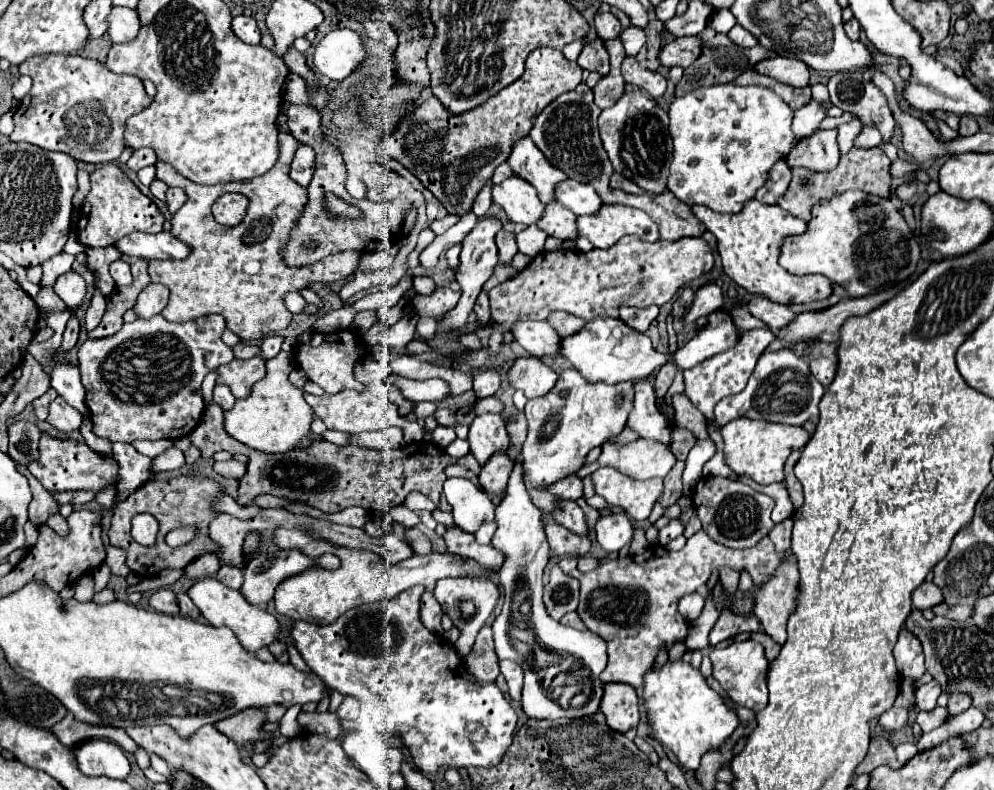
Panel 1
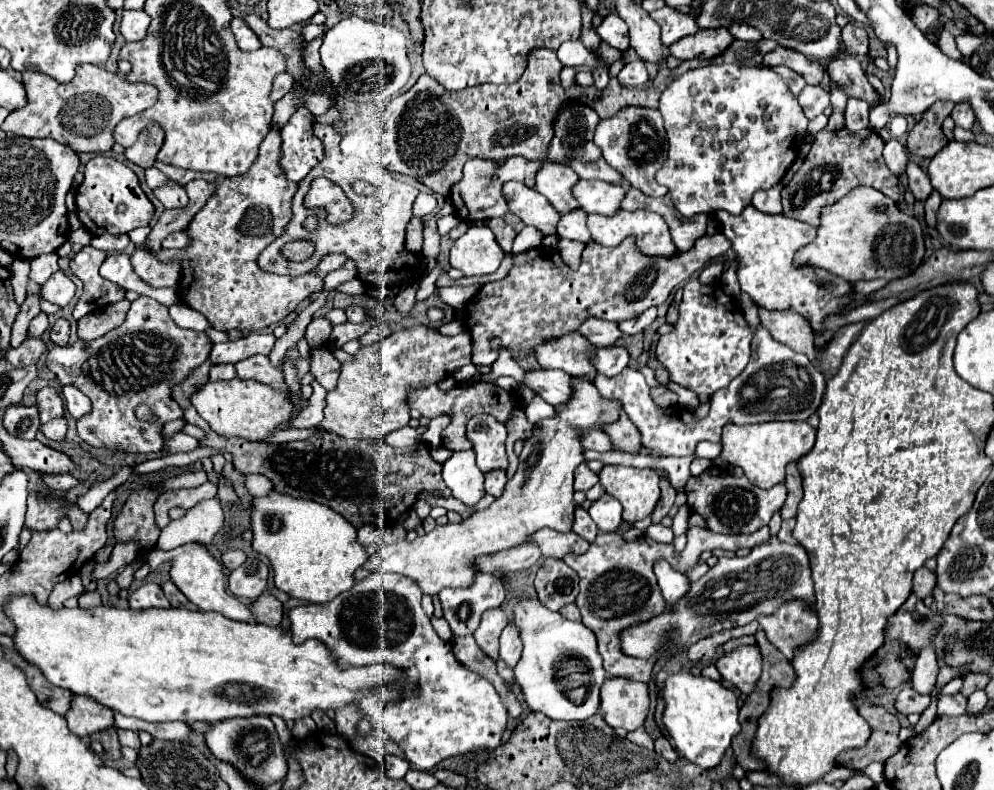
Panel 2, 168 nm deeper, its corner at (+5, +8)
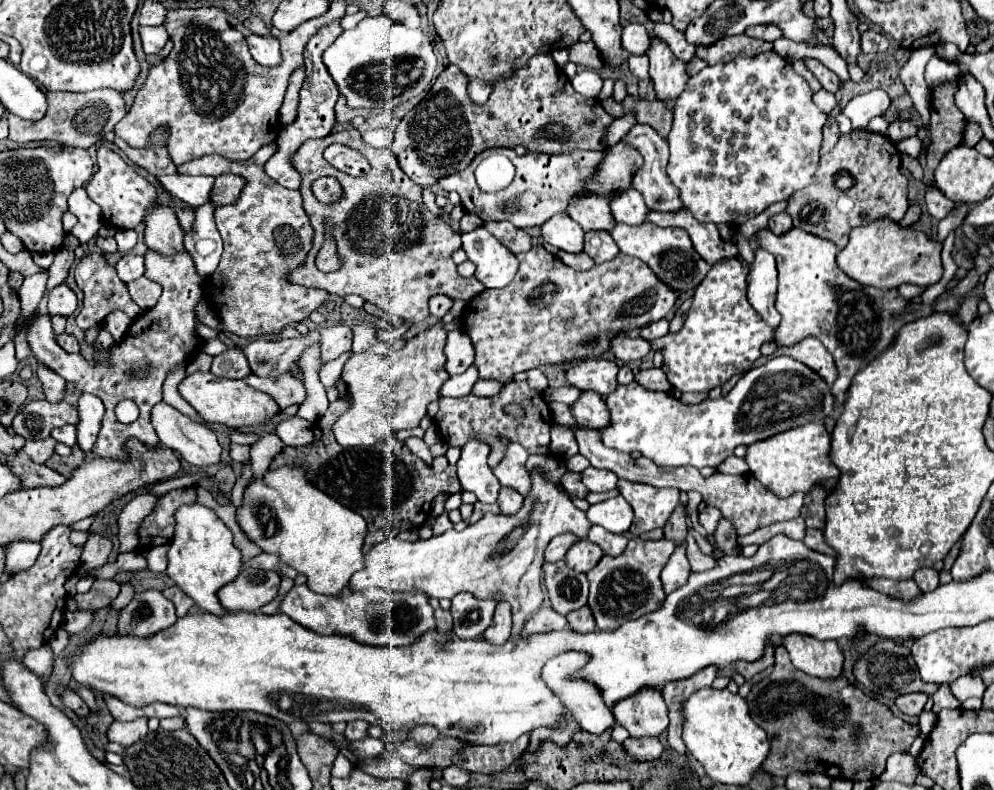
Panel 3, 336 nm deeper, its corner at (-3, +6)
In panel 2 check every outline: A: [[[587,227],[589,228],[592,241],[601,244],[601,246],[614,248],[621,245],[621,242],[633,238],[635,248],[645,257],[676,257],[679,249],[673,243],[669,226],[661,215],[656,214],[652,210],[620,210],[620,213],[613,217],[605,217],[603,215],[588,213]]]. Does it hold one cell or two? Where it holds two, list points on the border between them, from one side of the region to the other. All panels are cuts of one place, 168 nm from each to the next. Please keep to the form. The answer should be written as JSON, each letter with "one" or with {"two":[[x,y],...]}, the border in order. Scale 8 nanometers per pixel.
{"A":"one"}

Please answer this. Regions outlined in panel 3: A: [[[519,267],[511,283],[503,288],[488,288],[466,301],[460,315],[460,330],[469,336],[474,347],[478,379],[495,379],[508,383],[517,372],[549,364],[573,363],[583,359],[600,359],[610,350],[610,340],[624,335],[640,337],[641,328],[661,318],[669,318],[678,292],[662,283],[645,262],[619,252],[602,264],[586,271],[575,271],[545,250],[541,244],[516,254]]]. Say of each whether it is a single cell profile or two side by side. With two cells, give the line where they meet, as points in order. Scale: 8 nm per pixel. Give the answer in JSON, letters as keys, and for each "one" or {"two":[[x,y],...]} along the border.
{"A":"one"}

